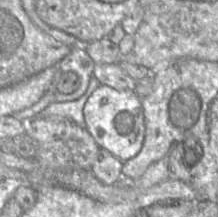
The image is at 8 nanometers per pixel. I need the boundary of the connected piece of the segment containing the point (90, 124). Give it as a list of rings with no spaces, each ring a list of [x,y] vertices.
[[[100,84],[87,99],[83,115],[85,128],[100,148],[105,148],[122,161],[139,153],[145,137],[145,120],[141,98],[134,90],[118,90]]]

